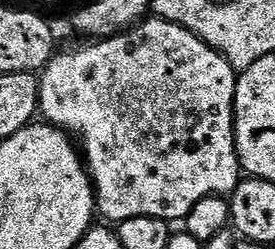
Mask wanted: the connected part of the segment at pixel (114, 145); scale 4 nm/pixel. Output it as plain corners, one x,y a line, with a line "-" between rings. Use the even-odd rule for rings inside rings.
148,17
143,20
142,23
134,26
129,31
123,32
121,35
115,35
112,39
96,39
94,41
84,42
84,47
71,47
68,51
60,50
58,53
52,55
51,59
47,63
47,66
43,68
39,75
39,109
44,119
50,126
58,127
61,131
66,131
68,135
72,137
78,137
80,135
83,138
83,147
81,143
81,155
85,160
85,166
88,175
91,176
91,182
95,184
95,206
100,216
104,215
107,220
112,224
118,225
129,221
129,217
157,217
158,219
165,219
168,221
186,220
187,214
193,209
193,205
197,205
197,201
205,201
205,197
210,195
218,195
220,197
230,196
231,192
235,190
235,186
239,184
241,178
241,168
239,166
239,154
235,148
235,80
237,78
237,72
234,67
229,65
229,61
219,51
215,51
205,41
201,41
201,37
197,37
193,33
189,33
189,29
185,29
181,25
173,25
169,21
158,17

